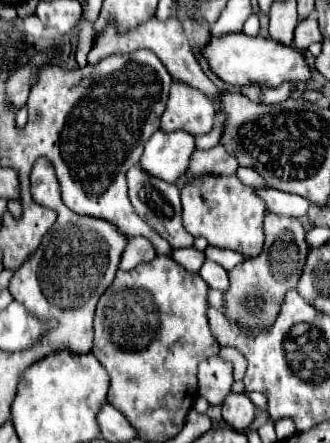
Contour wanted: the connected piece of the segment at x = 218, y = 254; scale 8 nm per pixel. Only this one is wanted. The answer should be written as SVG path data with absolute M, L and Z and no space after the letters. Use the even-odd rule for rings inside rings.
M209 245L209 247L205 249L205 255L207 255L207 259L219 263L225 271L231 271L235 265L239 265L241 261L245 261L245 255L243 255L243 253L233 251L233 249L213 247L213 245Z

